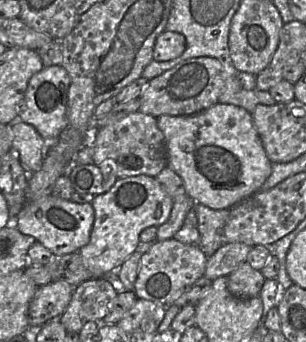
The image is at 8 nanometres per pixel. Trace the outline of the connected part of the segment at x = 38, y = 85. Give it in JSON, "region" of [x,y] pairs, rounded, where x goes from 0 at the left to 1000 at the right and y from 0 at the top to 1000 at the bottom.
{"region":[[[203,190],[144,196],[114,213],[85,254],[59,345],[105,365],[147,412],[180,409],[219,368],[219,287],[229,222]]]}

